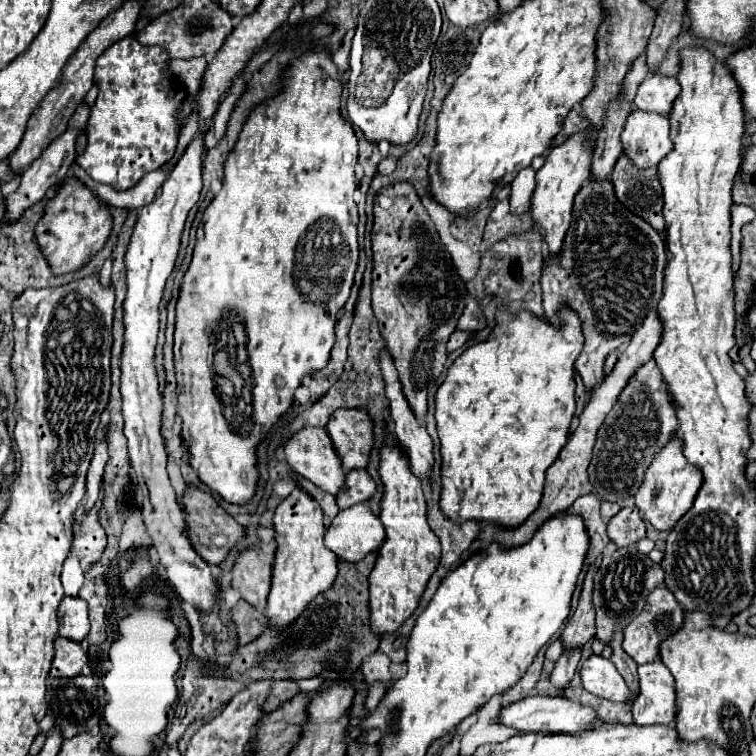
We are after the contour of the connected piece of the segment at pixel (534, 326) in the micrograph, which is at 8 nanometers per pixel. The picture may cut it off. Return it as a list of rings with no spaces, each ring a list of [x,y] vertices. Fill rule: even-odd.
[[[563,307],[559,311],[561,315],[561,329],[555,329],[549,321],[537,323],[537,319],[529,319],[529,315],[517,315],[513,323],[505,323],[505,327],[495,327],[487,341],[471,345],[455,363],[449,367],[445,381],[435,393],[435,419],[437,419],[437,433],[441,441],[441,499],[439,509],[441,513],[451,519],[453,523],[461,525],[465,521],[481,521],[481,523],[495,523],[505,529],[515,529],[521,525],[537,507],[543,495],[543,483],[545,483],[545,471],[553,465],[559,451],[567,443],[569,437],[569,423],[575,413],[575,361],[583,347],[583,333],[581,333],[581,321],[573,311]]]

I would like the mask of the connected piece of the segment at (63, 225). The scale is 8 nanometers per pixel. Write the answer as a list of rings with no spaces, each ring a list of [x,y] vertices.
[[[67,175],[63,181],[57,183],[53,197],[45,207],[45,213],[35,227],[35,239],[53,275],[65,275],[79,271],[83,265],[87,265],[93,255],[105,247],[111,229],[113,215],[109,211],[109,205],[103,203],[97,193],[91,191],[83,181]]]

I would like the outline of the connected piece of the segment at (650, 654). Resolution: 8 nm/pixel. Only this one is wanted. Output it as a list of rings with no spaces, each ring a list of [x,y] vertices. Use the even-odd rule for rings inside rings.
[[[659,585],[659,587],[655,587],[649,593],[643,611],[625,627],[625,633],[623,633],[623,651],[637,665],[651,663],[659,655],[659,643],[661,643],[661,639],[667,639],[669,635],[673,635],[677,629],[681,629],[681,625],[683,625],[683,609],[681,609],[681,605],[677,603],[677,599],[673,597],[673,593],[665,585]]]

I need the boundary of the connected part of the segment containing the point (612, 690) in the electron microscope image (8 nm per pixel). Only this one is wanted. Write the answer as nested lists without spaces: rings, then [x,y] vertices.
[[[591,655],[581,667],[581,683],[583,687],[603,699],[617,701],[617,703],[631,703],[635,693],[627,687],[623,677],[617,673],[609,659],[599,655]]]

